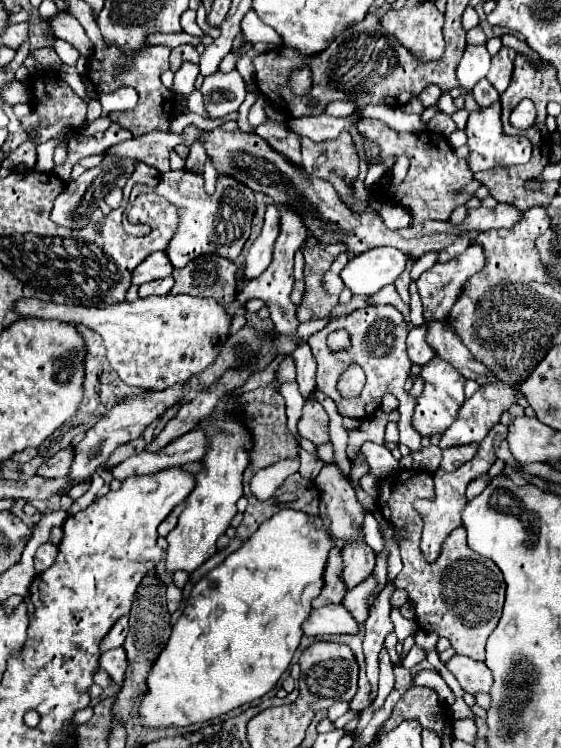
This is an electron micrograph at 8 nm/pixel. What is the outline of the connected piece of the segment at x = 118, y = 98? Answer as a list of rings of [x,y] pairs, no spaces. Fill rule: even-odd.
[[[88,84],[88,88],[90,88],[90,98],[100,100],[104,116],[108,116],[108,112],[114,112],[114,110],[134,110],[138,104],[138,92],[130,86],[122,86],[110,94],[96,94],[92,84]]]

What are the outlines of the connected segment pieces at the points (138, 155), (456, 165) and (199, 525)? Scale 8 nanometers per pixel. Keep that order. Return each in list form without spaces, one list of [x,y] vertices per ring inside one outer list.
[[[186,126],[182,134],[154,131],[146,134],[146,136],[130,138],[122,144],[116,144],[116,146],[108,148],[104,152],[104,156],[118,154],[120,158],[136,158],[136,160],[142,160],[150,166],[162,168],[162,166],[158,166],[160,150],[172,150],[176,144],[182,144],[182,142],[186,142],[190,146],[198,136],[200,136],[200,132],[196,126]]]
[[[360,120],[358,132],[374,142],[380,148],[380,160],[376,164],[384,164],[388,156],[408,156],[410,158],[410,170],[406,178],[396,186],[388,184],[386,194],[402,208],[408,210],[412,216],[412,222],[426,222],[426,220],[448,220],[456,206],[466,204],[470,198],[474,198],[476,190],[482,186],[474,180],[474,174],[470,166],[466,166],[464,158],[458,158],[454,154],[454,148],[444,136],[438,136],[434,132],[414,132],[414,134],[402,134],[392,130],[382,120]]]
[[[230,418],[210,422],[204,432],[210,438],[210,450],[202,460],[204,470],[196,474],[196,488],[184,500],[186,508],[180,514],[176,528],[166,536],[166,570],[170,574],[178,570],[192,574],[200,564],[216,554],[216,540],[226,532],[230,520],[236,516],[236,500],[242,496],[242,472],[248,466],[246,450],[250,446],[246,426]]]

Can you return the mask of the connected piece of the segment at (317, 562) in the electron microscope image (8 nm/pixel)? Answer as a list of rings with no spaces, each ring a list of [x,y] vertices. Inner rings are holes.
[[[284,508],[260,524],[242,548],[232,552],[192,588],[182,616],[172,626],[166,648],[148,674],[148,694],[140,706],[142,724],[150,728],[200,724],[270,692],[300,646],[304,636],[302,624],[306,616],[310,616],[312,600],[322,592],[322,574],[328,554],[336,546],[338,538],[324,528],[322,516]]]

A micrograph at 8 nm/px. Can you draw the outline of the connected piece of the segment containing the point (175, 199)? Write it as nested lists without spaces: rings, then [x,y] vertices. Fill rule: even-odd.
[[[186,168],[182,170],[172,170],[162,174],[158,186],[149,187],[144,184],[135,184],[133,186],[128,206],[125,210],[127,213],[134,200],[140,194],[156,192],[164,198],[168,198],[172,204],[176,204],[180,212],[180,224],[174,234],[174,240],[168,246],[168,258],[174,268],[182,268],[194,258],[202,254],[218,254],[222,258],[236,260],[238,254],[242,252],[244,242],[250,236],[250,224],[256,212],[256,196],[254,190],[242,186],[234,176],[230,174],[220,174],[216,180],[216,190],[214,194],[206,194],[204,190],[204,176],[200,172],[190,172]]]

